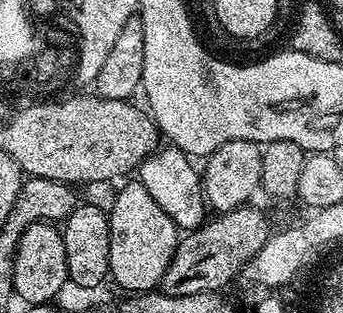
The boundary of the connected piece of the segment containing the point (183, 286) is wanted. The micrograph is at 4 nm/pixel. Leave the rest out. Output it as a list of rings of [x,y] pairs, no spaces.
[[[247,203],[227,213],[219,213],[213,219],[207,220],[197,229],[189,230],[179,240],[172,255],[172,263],[168,263],[168,271],[164,271],[162,276],[161,293],[166,296],[184,296],[222,291],[237,273],[239,276],[245,270],[246,264],[272,236],[269,219],[254,203]]]

